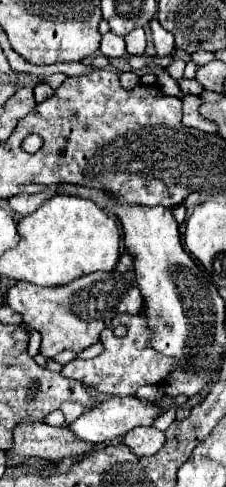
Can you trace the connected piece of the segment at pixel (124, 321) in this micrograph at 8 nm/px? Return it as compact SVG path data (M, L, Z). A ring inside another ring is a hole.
M120 315L116 317L110 327L106 327L102 331L100 341L104 343L104 351L90 361L84 359L74 359L68 365L62 367L62 375L66 379L76 379L86 387L92 387L100 393L108 393L108 395L118 395L118 397L126 397L126 395L134 395L138 391L138 387L142 385L162 385L164 375L168 375L174 369L172 357L160 357L160 353L156 353L154 349L148 347L148 327L146 327L146 317L140 315ZM116 325L126 325L128 333L124 337L116 337L114 335L114 327Z

